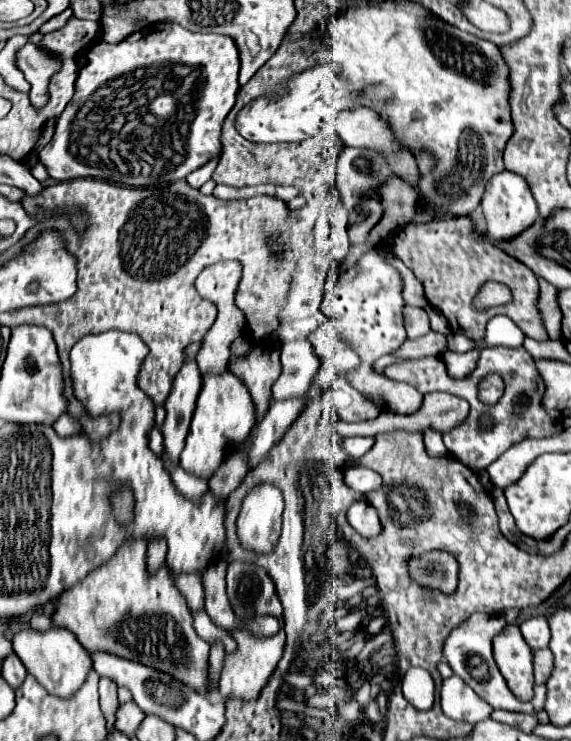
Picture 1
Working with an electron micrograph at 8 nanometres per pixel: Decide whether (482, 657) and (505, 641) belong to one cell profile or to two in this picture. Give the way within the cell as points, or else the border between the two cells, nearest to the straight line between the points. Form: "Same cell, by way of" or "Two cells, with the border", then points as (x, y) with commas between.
Two cells, with the border (507, 624), (493, 639), (494, 660), (508, 688), (510, 688), (512, 694), (518, 700), (530, 702), (534, 697), (533, 689), (535, 685)

